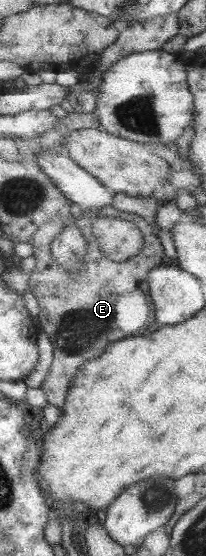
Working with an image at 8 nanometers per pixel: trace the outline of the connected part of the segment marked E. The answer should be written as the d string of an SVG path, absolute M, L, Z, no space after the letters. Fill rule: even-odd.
M108 205L100 211L86 209L74 217L74 223L52 221L38 229L33 238L35 247L33 257L36 259L36 265L30 273L28 282L28 290L40 304L38 315L40 329L48 334L54 343L55 359L50 374L42 382L41 388L46 391L49 403L61 411L66 406L70 386L80 366L102 356L114 342L143 333L153 320L155 305L149 275L158 264L161 264L160 259L165 256L162 240L152 232L152 226L142 216L123 212ZM100 214L126 218L136 227L142 228L144 232L142 252L124 262L114 262L106 254L102 254L102 250L98 248L98 239L91 230L92 220L100 217ZM74 224L82 230L90 244L87 254L80 258L80 262L84 262L84 275L80 275L78 279L66 273L64 265L56 264L56 259L52 255L52 243L56 237Z

